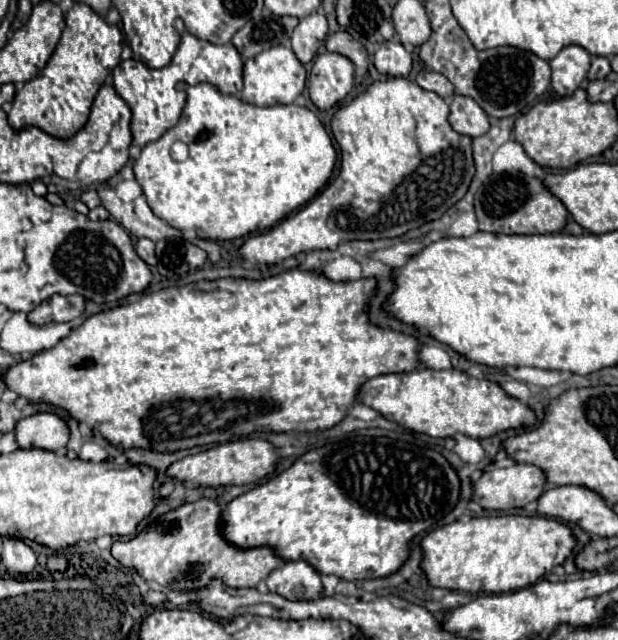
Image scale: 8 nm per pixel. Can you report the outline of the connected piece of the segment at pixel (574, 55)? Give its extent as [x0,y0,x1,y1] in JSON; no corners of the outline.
[549,45,591,95]

